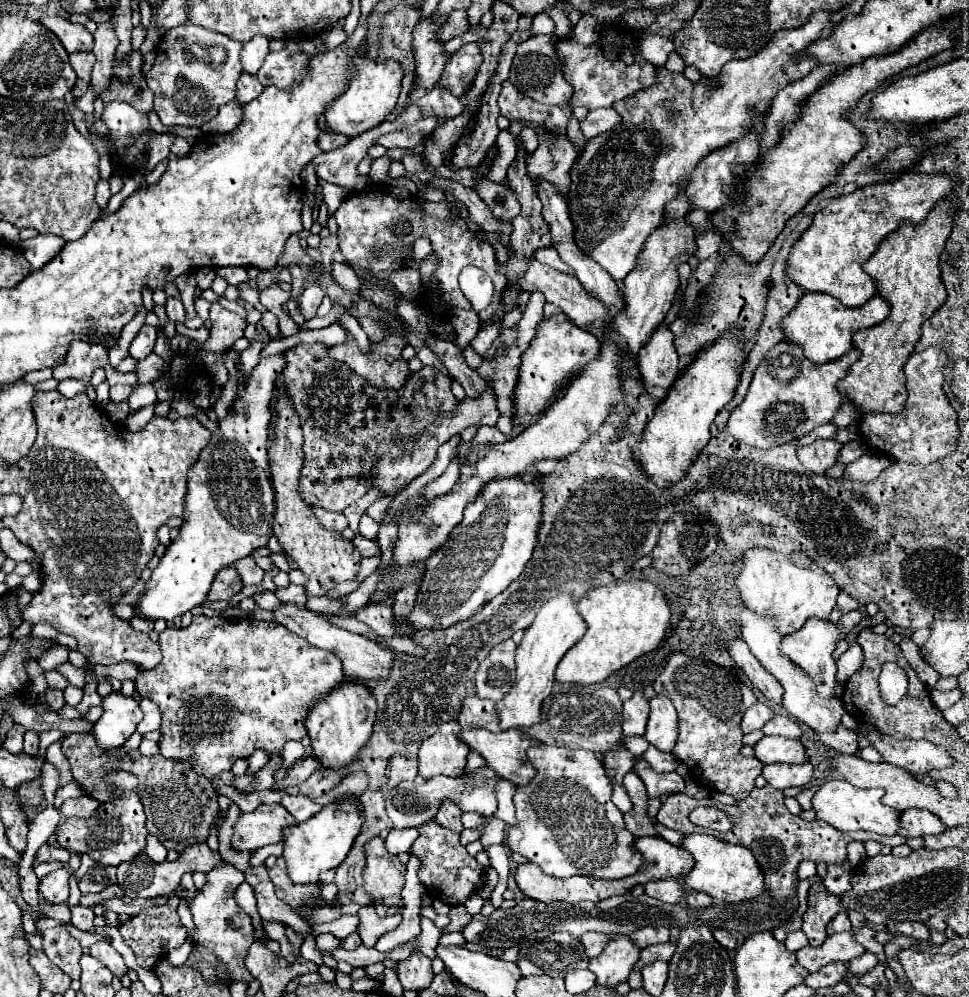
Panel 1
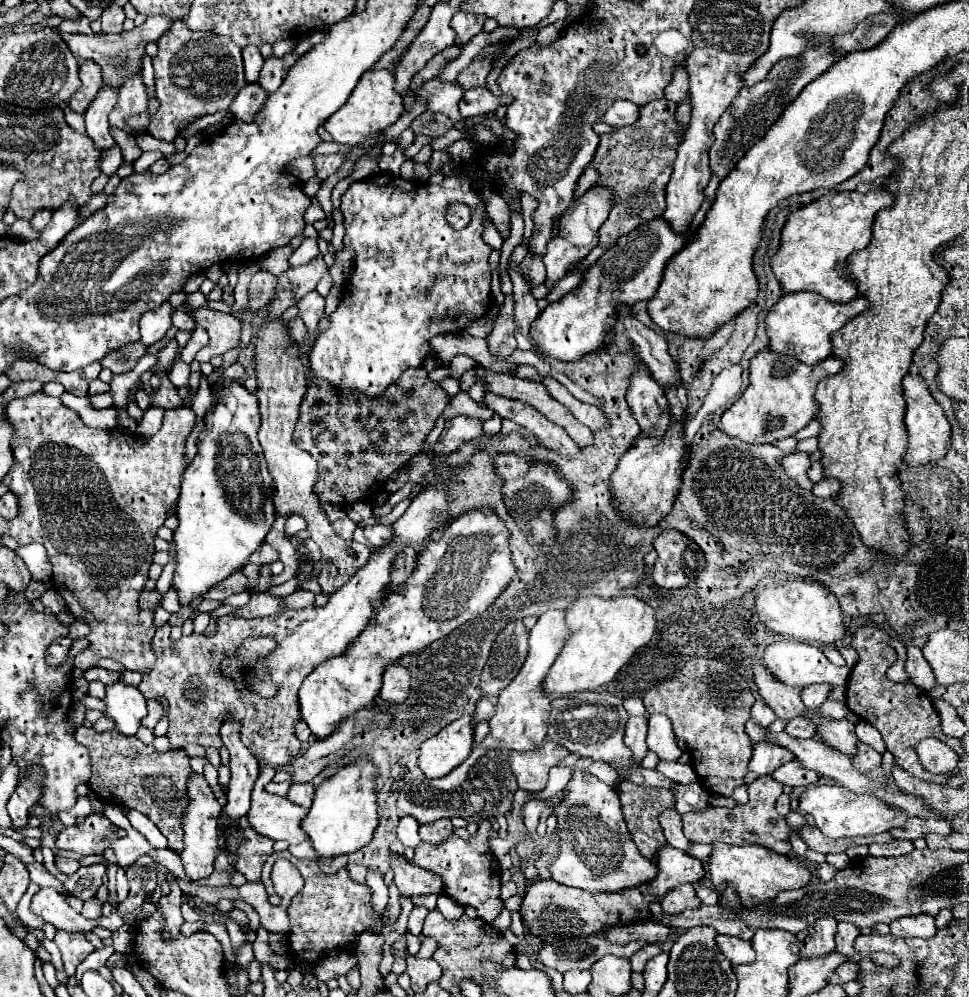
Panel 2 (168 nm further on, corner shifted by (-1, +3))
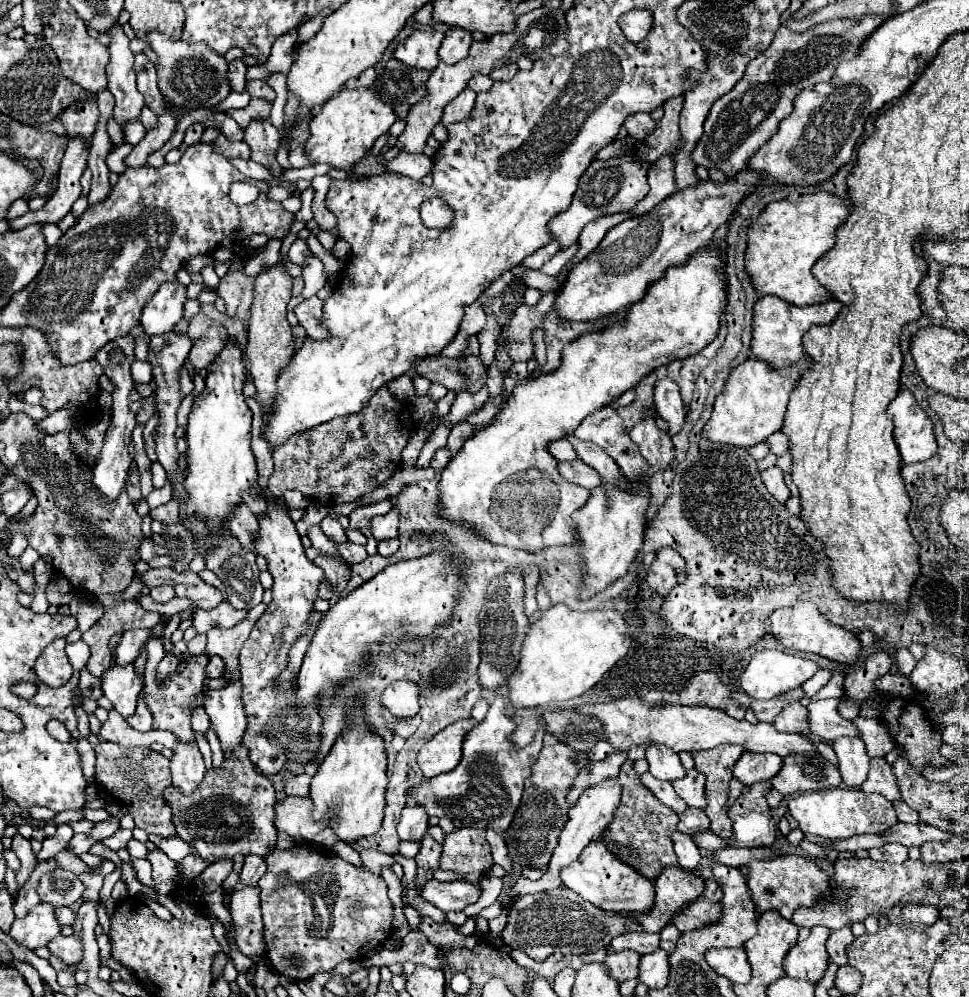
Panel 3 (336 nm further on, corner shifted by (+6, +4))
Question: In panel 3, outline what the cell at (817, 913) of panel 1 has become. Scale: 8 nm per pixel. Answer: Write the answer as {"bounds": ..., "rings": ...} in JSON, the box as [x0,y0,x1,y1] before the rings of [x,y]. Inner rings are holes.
{"bounds":[783,927,831,981],"rings":[[[813,927],[811,935],[805,941],[799,941],[783,959],[785,973],[789,977],[819,981],[829,963],[829,955],[825,949],[829,933],[831,931],[827,927]]]}

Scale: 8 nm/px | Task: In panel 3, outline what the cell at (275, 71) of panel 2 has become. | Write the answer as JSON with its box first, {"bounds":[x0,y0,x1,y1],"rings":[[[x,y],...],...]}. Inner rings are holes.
{"bounds":[247,79,275,99],"rings":[[[255,79],[247,83],[247,91],[251,93],[251,97],[261,97],[261,99],[275,99],[275,91],[269,87],[267,81],[263,79]]]}

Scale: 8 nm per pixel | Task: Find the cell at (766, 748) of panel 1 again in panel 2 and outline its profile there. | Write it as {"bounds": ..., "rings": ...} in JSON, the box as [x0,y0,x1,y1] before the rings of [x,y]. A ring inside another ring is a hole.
{"bounds":[748,742,794,776],"rings":[[[758,742],[754,744],[754,754],[750,758],[748,768],[758,776],[766,776],[790,760],[794,758],[792,758],[792,752],[788,752],[786,748],[778,748],[772,742]]]}

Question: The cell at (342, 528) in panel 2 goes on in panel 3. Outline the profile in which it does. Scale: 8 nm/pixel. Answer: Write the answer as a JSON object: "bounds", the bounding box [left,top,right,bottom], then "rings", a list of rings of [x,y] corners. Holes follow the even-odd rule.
{"bounds":[335,541,367,563],"rings":[[[343,541],[343,543],[335,543],[339,555],[347,561],[347,563],[361,563],[367,557],[367,551],[363,545],[351,543],[351,541]]]}

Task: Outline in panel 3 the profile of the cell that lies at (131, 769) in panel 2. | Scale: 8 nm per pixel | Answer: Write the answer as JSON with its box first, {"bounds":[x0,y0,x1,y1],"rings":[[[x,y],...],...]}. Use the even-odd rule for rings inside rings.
{"bounds":[95,741,175,837],"rings":[[[99,741],[95,747],[97,763],[95,763],[95,781],[103,793],[117,803],[129,807],[135,825],[145,829],[147,833],[155,833],[159,837],[173,837],[175,825],[171,821],[171,805],[163,799],[165,787],[171,785],[169,759],[149,747],[121,747],[111,741]]]}

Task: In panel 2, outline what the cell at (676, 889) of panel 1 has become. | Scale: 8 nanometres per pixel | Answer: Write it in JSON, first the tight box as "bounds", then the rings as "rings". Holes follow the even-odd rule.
{"bounds":[660,884,702,914],"rings":[[[684,884],[684,886],[668,892],[660,900],[660,904],[666,914],[680,914],[686,908],[700,908],[702,906],[702,902],[698,900],[698,896],[694,892],[694,886],[690,886],[690,884]]]}

